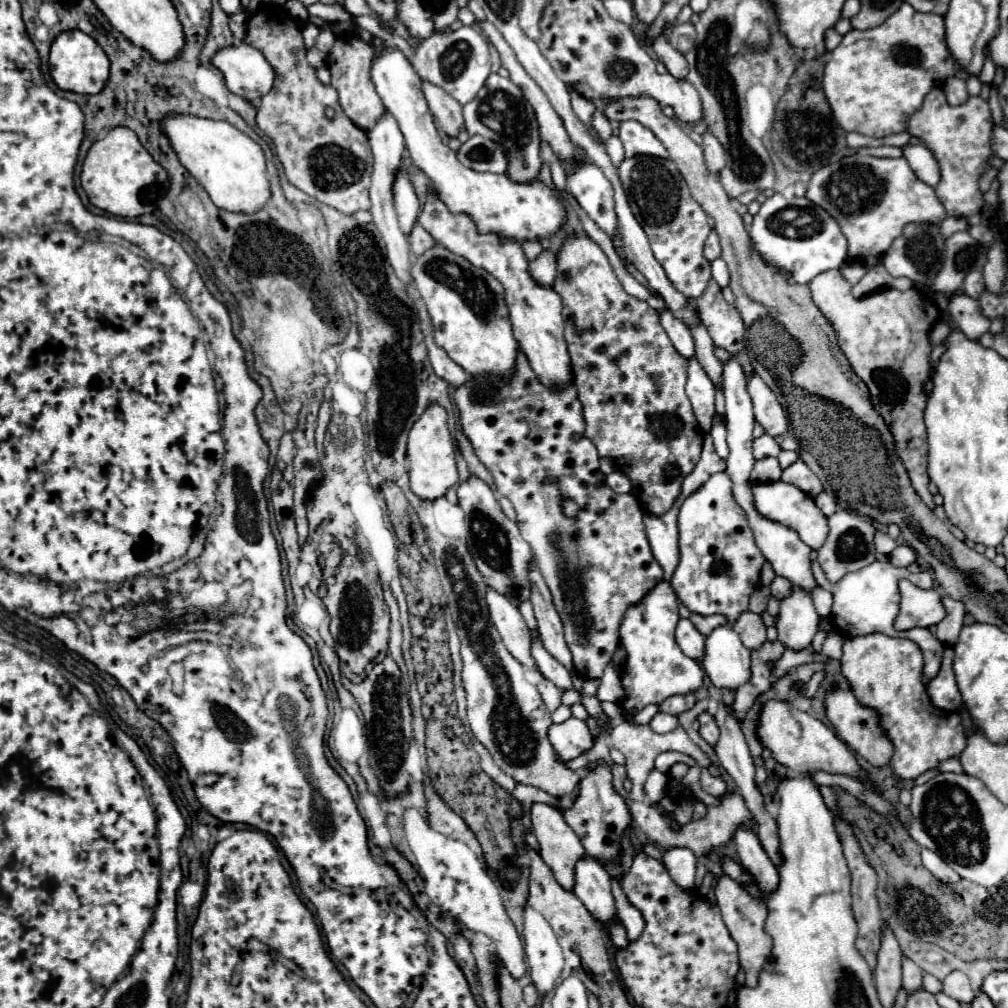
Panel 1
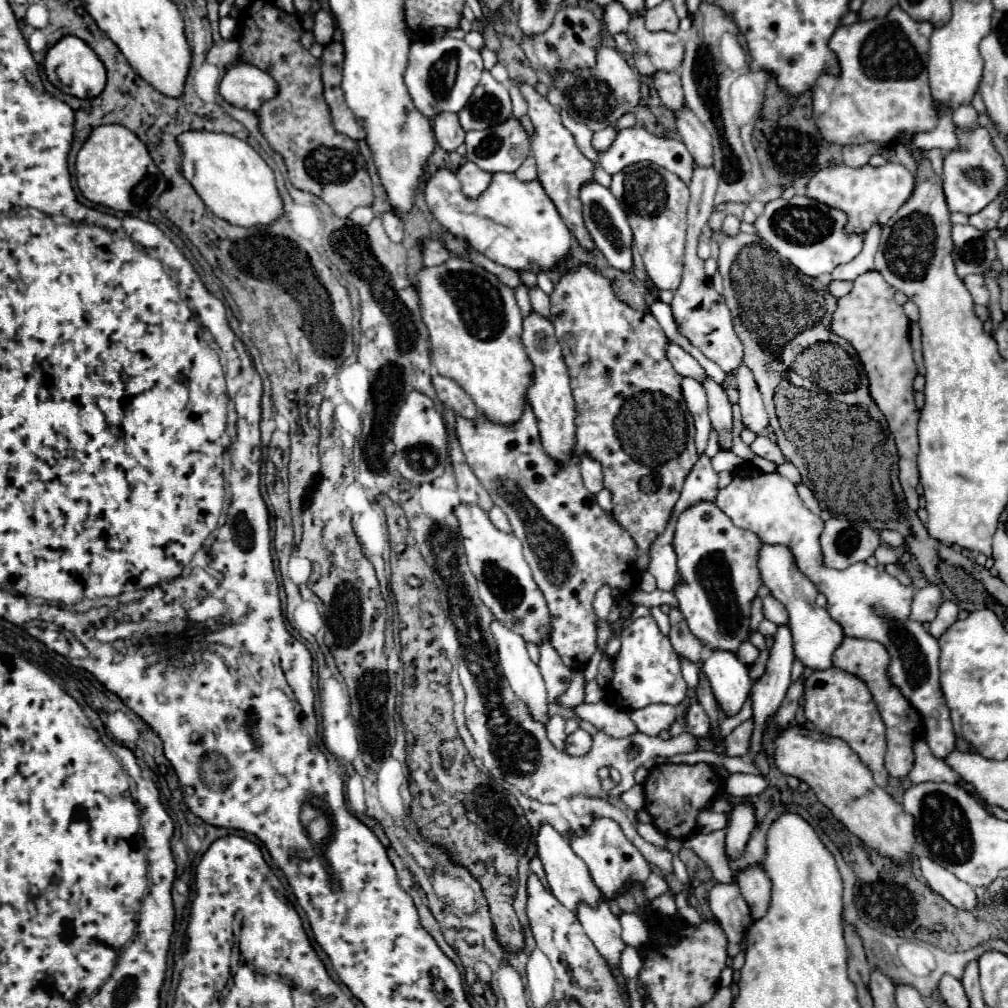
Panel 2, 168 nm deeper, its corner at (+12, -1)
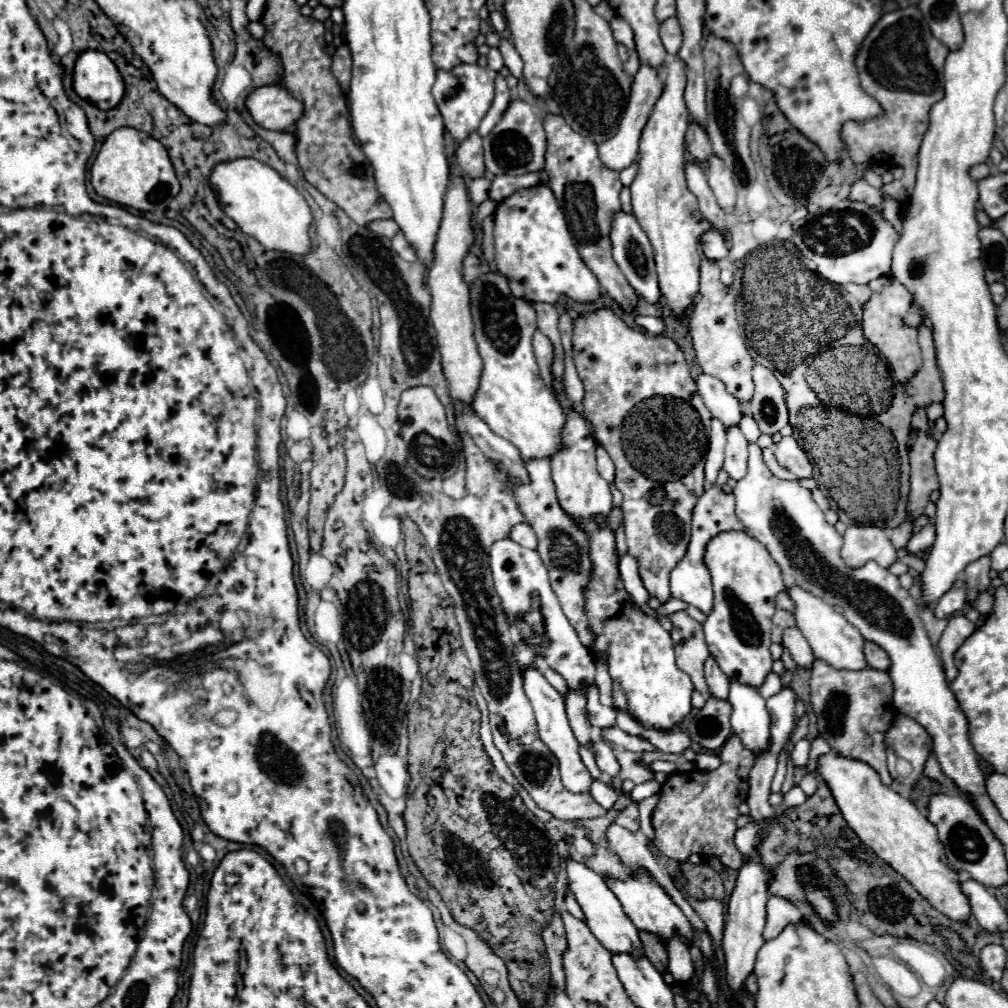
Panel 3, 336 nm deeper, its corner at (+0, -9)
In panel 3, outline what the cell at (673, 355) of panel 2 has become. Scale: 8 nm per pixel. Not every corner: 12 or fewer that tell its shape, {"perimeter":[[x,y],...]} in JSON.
{"perimeter":[[698,374],[704,404],[724,426],[740,422],[740,402],[718,378]]}

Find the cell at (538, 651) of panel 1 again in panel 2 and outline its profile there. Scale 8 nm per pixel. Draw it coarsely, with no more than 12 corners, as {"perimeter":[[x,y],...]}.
{"perimeter":[[576,670],[576,684],[560,698],[562,706],[576,708],[584,702],[584,670]]}

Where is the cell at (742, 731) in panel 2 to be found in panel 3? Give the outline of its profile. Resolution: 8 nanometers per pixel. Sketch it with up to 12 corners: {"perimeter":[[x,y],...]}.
{"perimeter":[[732,734],[712,772],[674,772],[652,812],[654,846],[738,870],[738,804],[754,752]]}

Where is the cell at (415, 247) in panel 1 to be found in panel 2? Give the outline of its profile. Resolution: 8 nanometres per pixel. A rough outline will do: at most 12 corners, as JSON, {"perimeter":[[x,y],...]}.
{"perimeter":[[426,240],[424,266],[444,264],[450,252],[436,240]]}

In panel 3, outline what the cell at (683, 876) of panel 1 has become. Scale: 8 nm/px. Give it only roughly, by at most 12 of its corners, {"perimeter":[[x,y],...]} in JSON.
{"perimeter":[[682,936],[666,944],[672,976],[686,984],[694,972],[690,950]]}

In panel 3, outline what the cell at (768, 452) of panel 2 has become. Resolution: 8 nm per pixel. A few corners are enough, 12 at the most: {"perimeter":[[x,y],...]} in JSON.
{"perimeter":[[792,436],[774,446],[780,466],[798,478],[812,476],[810,460]]}

